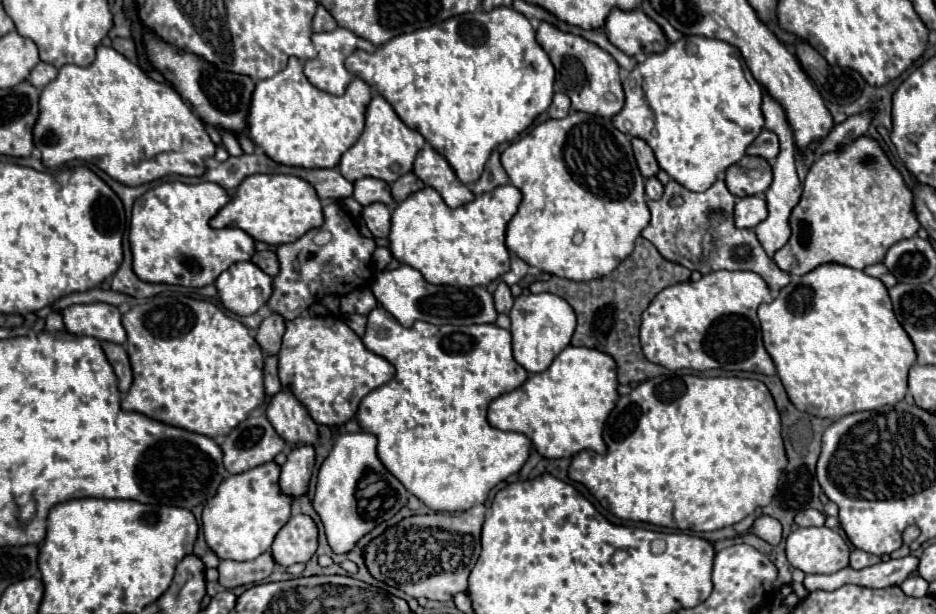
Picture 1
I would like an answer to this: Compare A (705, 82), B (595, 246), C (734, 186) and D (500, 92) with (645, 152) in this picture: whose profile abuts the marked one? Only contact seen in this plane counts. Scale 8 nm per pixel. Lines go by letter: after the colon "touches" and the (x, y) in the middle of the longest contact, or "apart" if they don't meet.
A: touches (650, 147)
B: touches (635, 160)
C: apart
D: apart

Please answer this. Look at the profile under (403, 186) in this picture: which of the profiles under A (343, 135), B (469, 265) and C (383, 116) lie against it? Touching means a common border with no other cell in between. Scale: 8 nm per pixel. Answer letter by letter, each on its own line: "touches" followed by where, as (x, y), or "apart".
A: apart
B: touches (408, 196)
C: touches (400, 176)

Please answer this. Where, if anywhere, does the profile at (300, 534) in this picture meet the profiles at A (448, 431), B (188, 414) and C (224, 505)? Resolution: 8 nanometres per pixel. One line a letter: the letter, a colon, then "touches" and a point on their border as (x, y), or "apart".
A: apart
B: apart
C: touches (279, 530)

